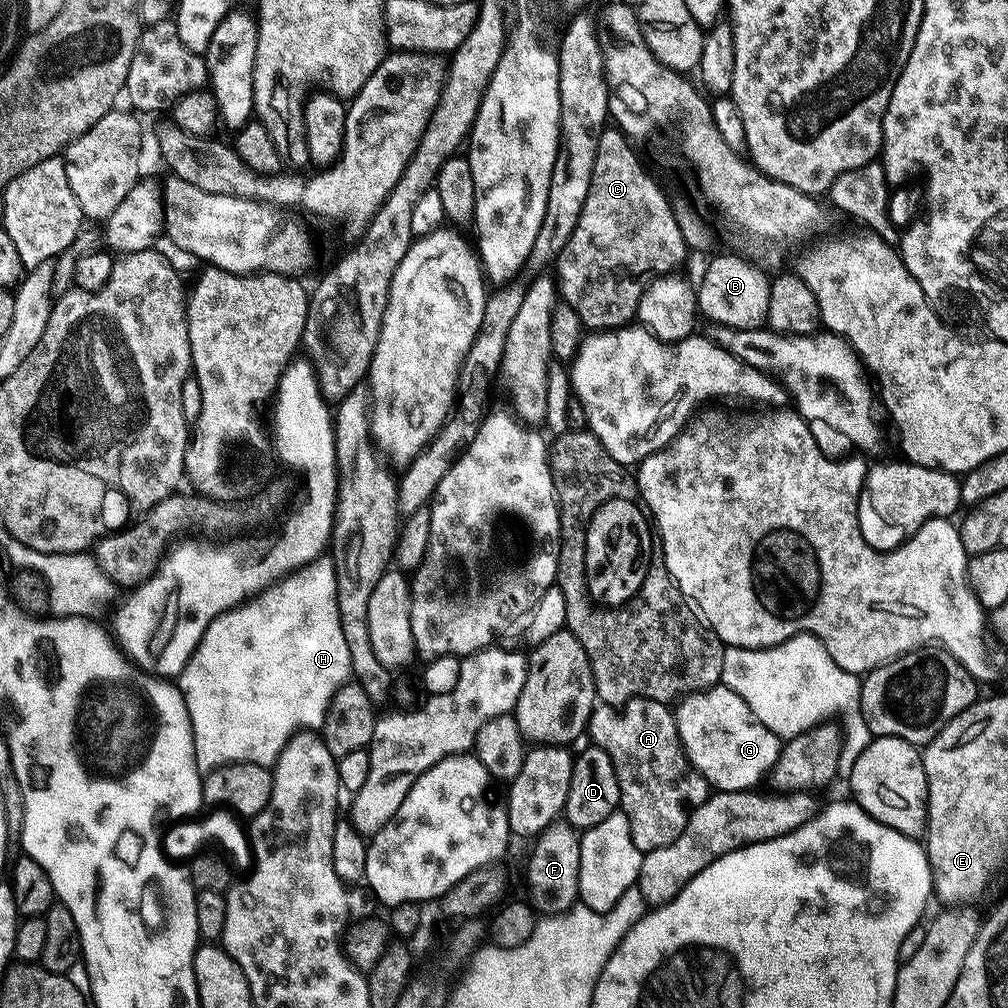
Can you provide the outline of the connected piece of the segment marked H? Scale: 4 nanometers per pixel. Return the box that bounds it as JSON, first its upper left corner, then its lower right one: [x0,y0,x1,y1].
[178,554,352,773]

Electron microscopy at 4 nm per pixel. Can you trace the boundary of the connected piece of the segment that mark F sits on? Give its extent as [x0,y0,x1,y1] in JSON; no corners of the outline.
[528,820,581,915]

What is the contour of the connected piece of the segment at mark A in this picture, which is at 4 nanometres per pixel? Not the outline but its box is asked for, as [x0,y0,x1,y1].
[586,698,710,853]

